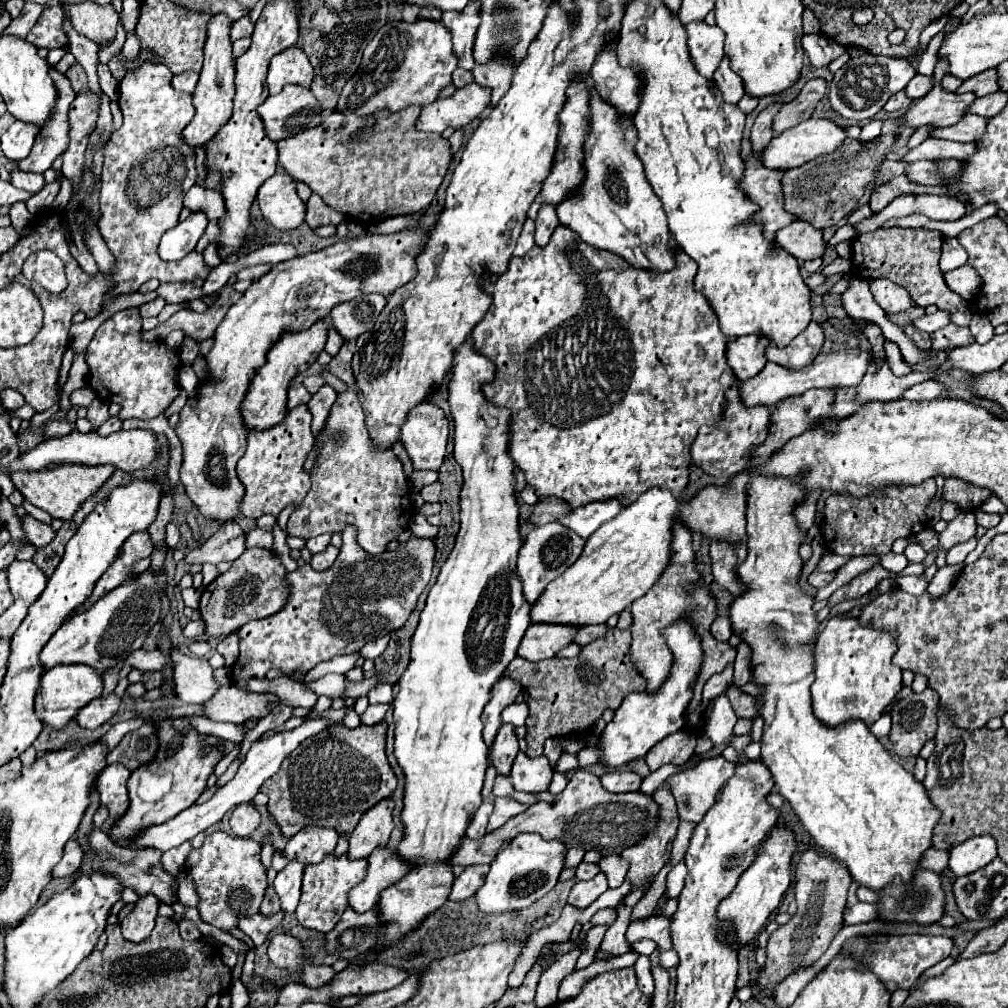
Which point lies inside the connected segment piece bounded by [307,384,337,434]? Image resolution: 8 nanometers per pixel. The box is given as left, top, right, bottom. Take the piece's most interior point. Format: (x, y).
(319, 406)

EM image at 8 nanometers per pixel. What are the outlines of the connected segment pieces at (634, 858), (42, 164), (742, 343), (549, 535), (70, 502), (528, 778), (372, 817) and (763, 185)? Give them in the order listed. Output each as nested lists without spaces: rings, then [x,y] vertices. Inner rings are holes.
[[[663,782],[653,794],[651,798],[659,804],[659,826],[655,826],[655,832],[647,832],[647,836],[635,844],[635,848],[625,848],[623,850],[623,858],[629,860],[631,868],[627,872],[627,878],[633,882],[633,888],[639,888],[647,876],[657,876],[657,872],[669,862],[671,856],[671,842],[677,834],[677,826],[679,826],[679,816],[677,816],[677,808],[675,808],[675,798],[671,794],[671,790],[667,788],[667,782]]]
[[[51,68],[51,76],[53,76],[57,92],[59,92],[55,114],[53,114],[51,122],[47,122],[45,128],[41,130],[41,134],[37,136],[31,154],[25,160],[19,162],[19,170],[23,170],[23,172],[43,174],[45,170],[51,168],[55,158],[61,156],[67,150],[67,144],[69,144],[67,110],[69,110],[69,104],[75,98],[75,92],[73,92],[71,82],[67,80],[65,74]]]
[[[747,334],[739,336],[729,342],[727,346],[727,360],[735,372],[735,376],[745,382],[751,376],[757,376],[767,363],[765,348],[767,348],[765,336],[759,334]]]
[[[559,522],[543,524],[543,528],[531,530],[531,534],[525,538],[523,548],[519,550],[519,562],[517,562],[523,594],[529,604],[535,604],[537,598],[543,594],[545,586],[557,576],[561,576],[567,570],[567,566],[571,566],[579,558],[579,554],[583,552],[583,546],[585,546],[585,540],[573,530],[561,526]]]
[[[59,464],[59,468],[43,468],[43,472],[9,472],[9,478],[27,502],[45,510],[51,518],[71,520],[77,508],[83,504],[83,500],[93,496],[113,474],[113,470],[115,466],[83,468],[83,464]]]
[[[523,752],[517,754],[511,770],[511,784],[519,792],[547,792],[551,784],[553,768],[545,756],[529,758]]]
[[[381,800],[367,810],[349,836],[349,860],[367,858],[375,848],[385,846],[393,830],[393,800]]]
[[[751,158],[745,162],[745,178],[741,188],[745,194],[761,206],[759,210],[759,222],[763,222],[765,238],[773,240],[777,230],[791,224],[795,218],[783,210],[783,194],[779,186],[779,178],[783,176],[781,170],[769,170],[761,164],[759,158]]]

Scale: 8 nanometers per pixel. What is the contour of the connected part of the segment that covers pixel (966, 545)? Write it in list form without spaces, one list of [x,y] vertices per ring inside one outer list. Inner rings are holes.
[[[973,536],[971,540],[963,542],[963,544],[957,544],[953,546],[949,552],[947,552],[947,564],[963,564],[963,560],[967,558],[967,554],[977,546],[977,538]]]

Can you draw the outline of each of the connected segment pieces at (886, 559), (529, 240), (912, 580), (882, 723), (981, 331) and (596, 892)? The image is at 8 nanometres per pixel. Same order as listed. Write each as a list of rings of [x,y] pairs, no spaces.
[[[887,552],[883,556],[879,556],[879,564],[883,564],[885,570],[889,570],[891,574],[901,574],[903,568],[909,564],[907,558],[903,554],[893,554],[893,552]]]
[[[525,220],[513,256],[525,256],[525,254],[533,248],[533,244],[535,244],[535,242],[533,242],[533,232],[535,232],[535,222],[533,222],[533,220]]]
[[[895,576],[895,582],[897,582],[897,586],[901,590],[905,590],[905,592],[909,592],[913,596],[923,594],[927,590],[927,584],[929,584],[925,580],[925,576]]]
[[[891,711],[883,714],[879,720],[877,720],[875,723],[873,723],[870,726],[871,732],[877,737],[883,737],[888,736],[890,730],[891,730]]]
[[[973,314],[969,330],[971,330],[971,334],[975,336],[975,340],[979,344],[985,344],[985,342],[989,342],[993,338],[993,326],[987,320],[987,316],[983,316],[983,314]]]
[[[599,872],[593,880],[587,882],[575,882],[571,888],[571,894],[567,898],[567,904],[571,904],[577,910],[585,910],[589,904],[593,904],[603,892],[607,890],[607,878],[603,872]]]

